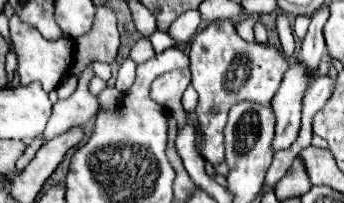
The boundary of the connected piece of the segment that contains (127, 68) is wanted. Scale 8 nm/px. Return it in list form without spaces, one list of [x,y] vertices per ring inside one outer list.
[[[127,58],[127,60],[121,64],[119,76],[117,76],[117,84],[115,84],[119,92],[127,92],[127,90],[131,88],[131,84],[135,82],[135,68],[137,68],[137,64],[135,64],[131,58]]]

